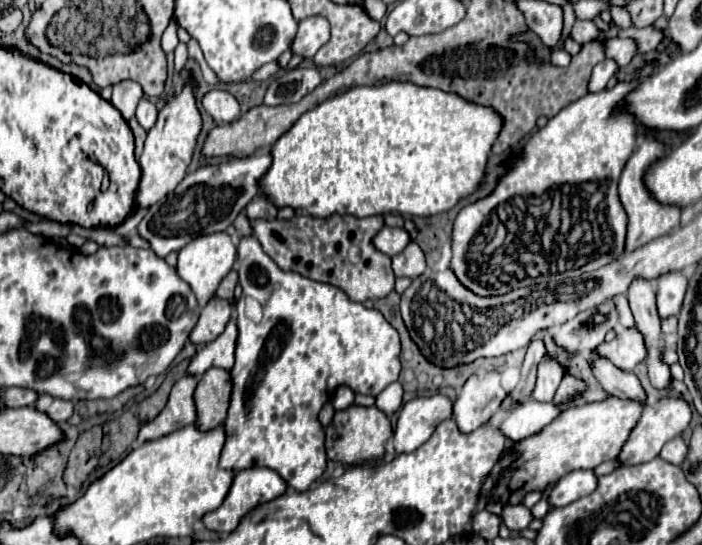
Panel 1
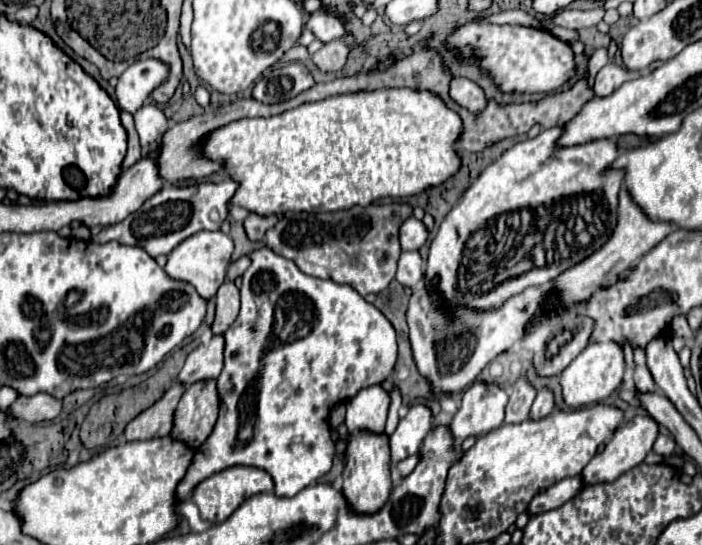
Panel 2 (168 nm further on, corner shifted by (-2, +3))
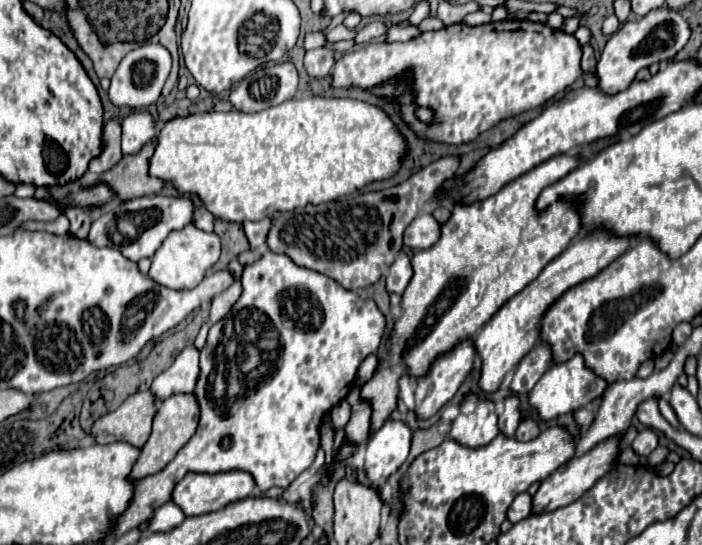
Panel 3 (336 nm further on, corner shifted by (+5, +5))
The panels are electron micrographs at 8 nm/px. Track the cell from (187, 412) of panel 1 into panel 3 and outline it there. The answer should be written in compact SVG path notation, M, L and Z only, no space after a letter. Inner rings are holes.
M150 390L128 396L114 412L100 416L92 424L92 438L96 442L128 442L140 448L152 430L152 418L156 414L156 400Z

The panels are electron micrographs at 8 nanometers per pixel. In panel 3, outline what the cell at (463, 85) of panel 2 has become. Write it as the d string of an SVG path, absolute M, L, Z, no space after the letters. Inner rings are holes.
M502 20L482 26L466 26L464 22L460 22L436 32L422 32L418 38L412 38L408 42L372 42L362 48L356 48L336 60L332 68L332 86L372 90L376 86L402 80L410 72L410 92L414 92L414 96L398 98L400 118L410 126L410 130L418 138L444 144L464 144L474 140L478 134L494 128L506 118L544 106L552 96L566 90L582 74L580 58L582 46L574 34L554 30L542 22ZM420 106L426 106L434 112L432 124L424 124L416 118L414 110Z

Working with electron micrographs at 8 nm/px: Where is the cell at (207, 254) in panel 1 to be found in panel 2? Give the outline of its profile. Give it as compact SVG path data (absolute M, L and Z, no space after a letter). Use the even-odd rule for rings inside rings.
M221 230L209 232L197 232L193 236L189 236L187 240L183 240L169 256L167 256L167 266L165 272L175 278L175 280L185 280L189 284L195 286L195 290L199 292L199 296L207 302L207 312L204 322L211 328L215 316L215 296L219 286L225 282L225 272L231 260L231 252L233 252L233 240L223 234Z

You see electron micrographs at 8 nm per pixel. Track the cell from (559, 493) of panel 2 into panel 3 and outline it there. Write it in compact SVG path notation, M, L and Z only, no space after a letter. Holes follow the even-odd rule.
M522 492L522 494L518 494L518 496L514 498L514 502L510 504L510 508L508 508L508 512L506 512L506 518L508 518L512 524L516 524L516 522L528 518L528 516L530 516L530 510L532 510L532 498L530 498L528 492Z

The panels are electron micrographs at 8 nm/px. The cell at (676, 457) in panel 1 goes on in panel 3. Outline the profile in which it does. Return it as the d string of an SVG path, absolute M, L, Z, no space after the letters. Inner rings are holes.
M650 428L638 432L638 436L632 442L632 450L638 456L648 456L656 446L658 446L658 434L654 430L650 430Z

